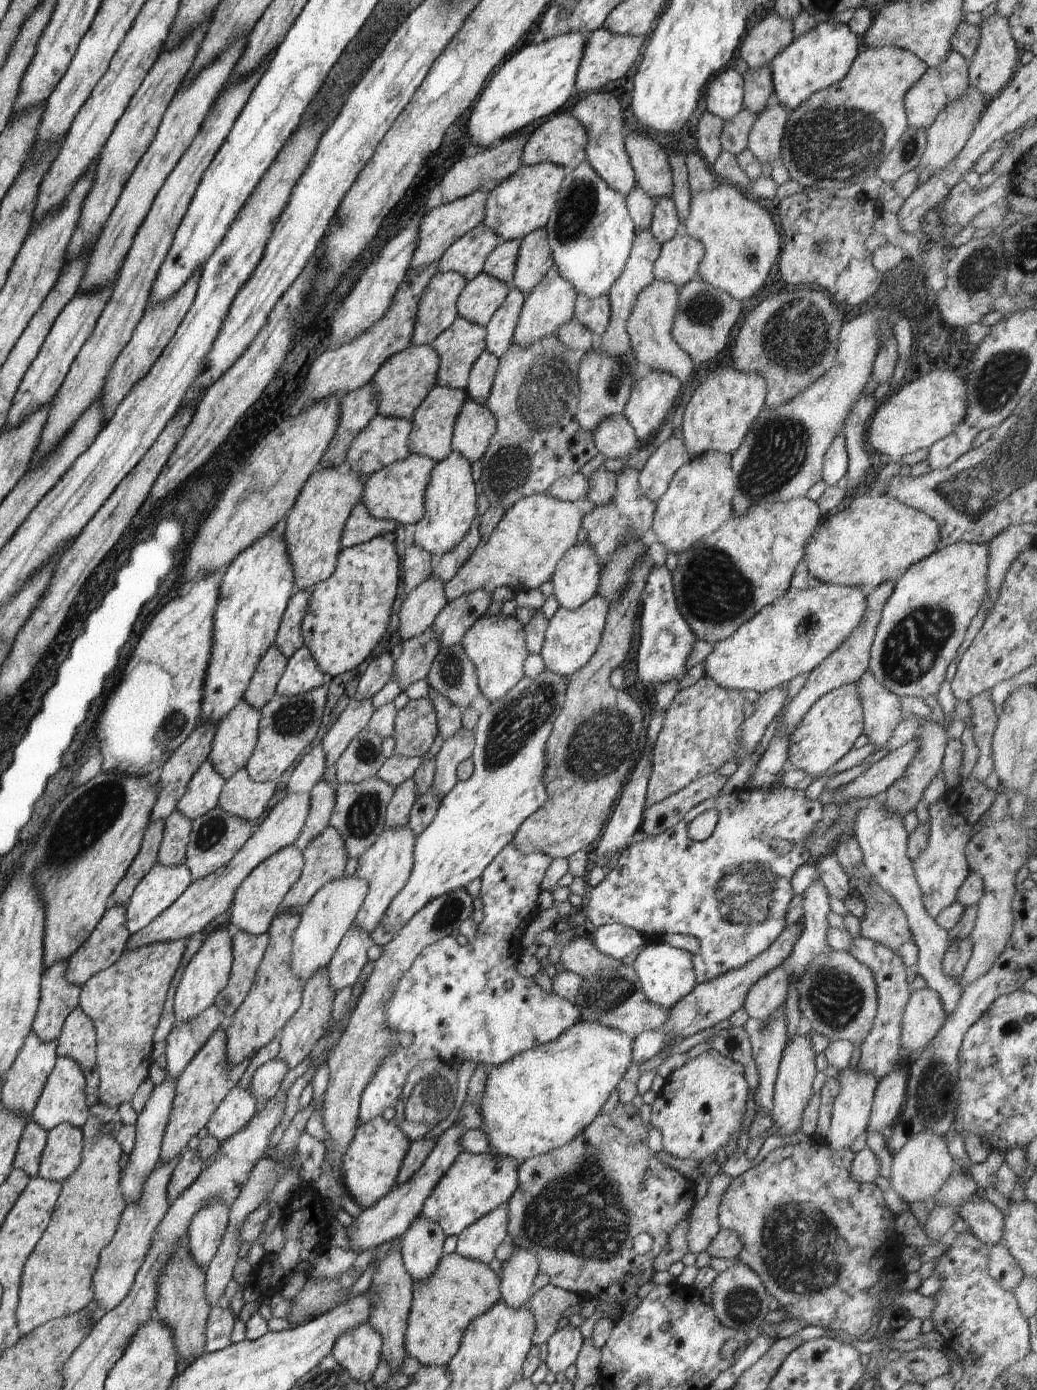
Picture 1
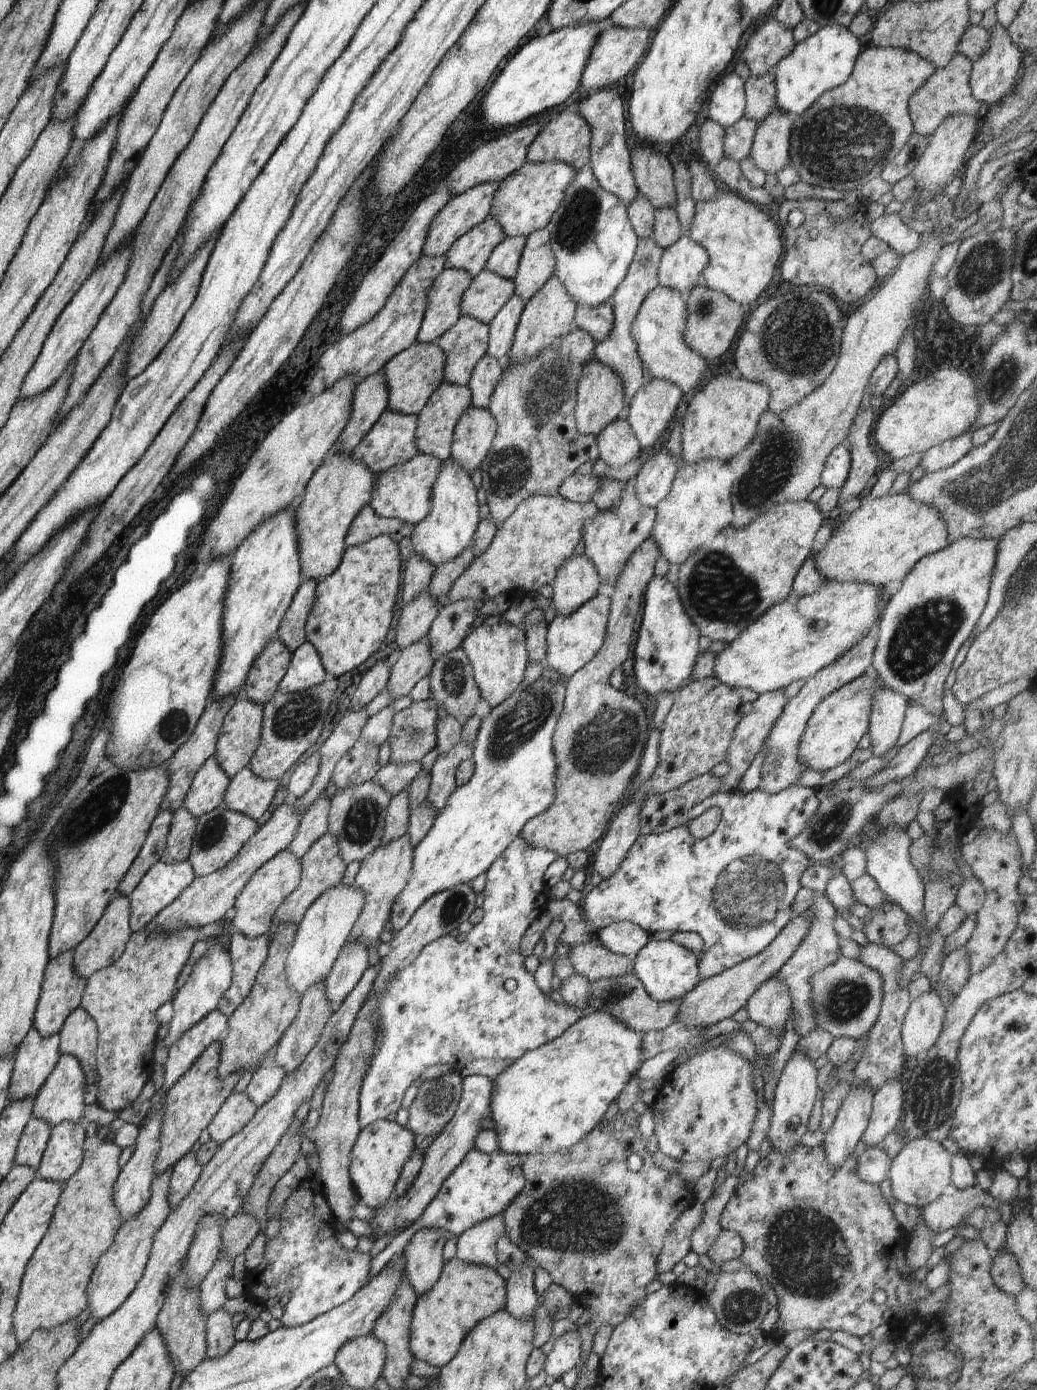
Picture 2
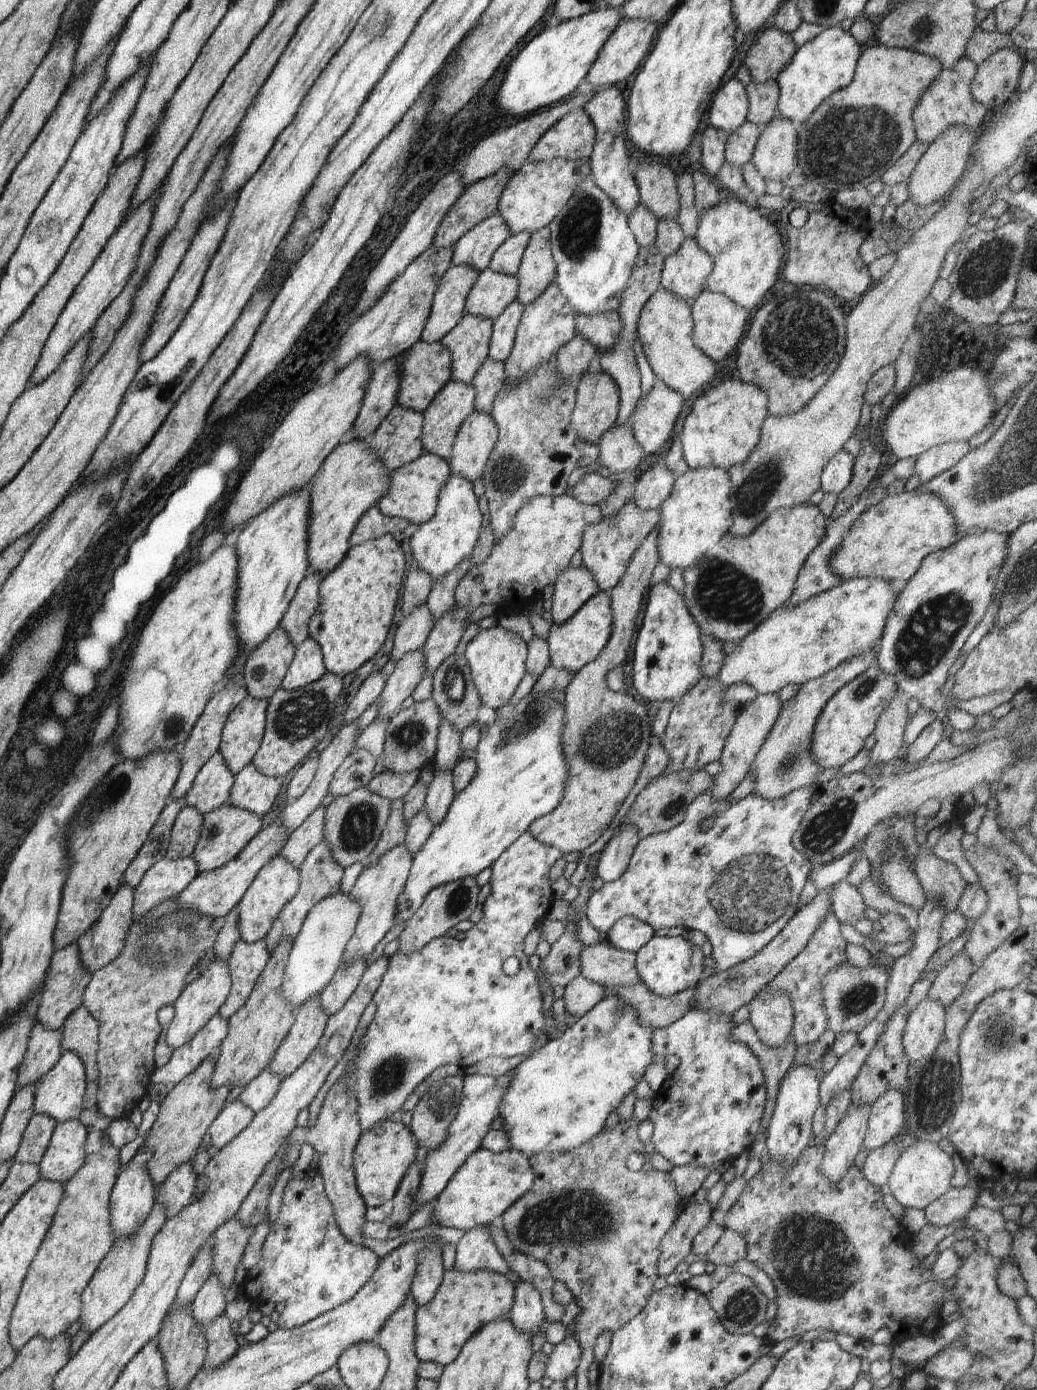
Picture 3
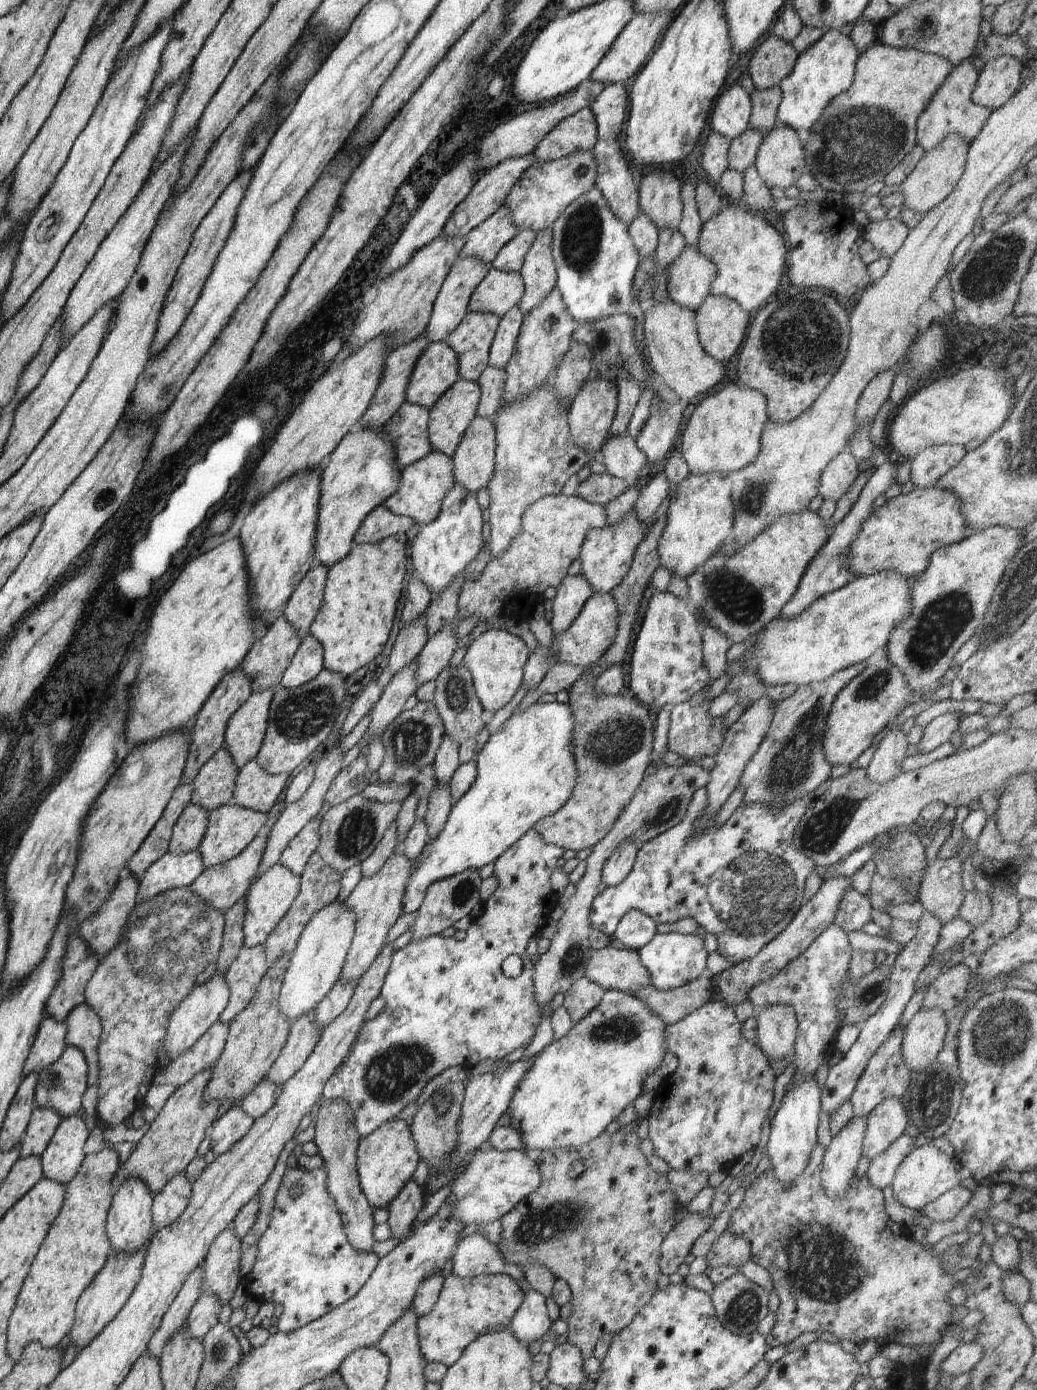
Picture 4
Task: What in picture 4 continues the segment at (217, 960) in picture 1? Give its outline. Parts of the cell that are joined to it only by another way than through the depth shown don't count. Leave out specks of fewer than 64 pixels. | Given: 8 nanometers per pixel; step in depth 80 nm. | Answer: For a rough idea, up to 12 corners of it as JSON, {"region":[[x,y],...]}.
{"region":[[222,973],[193,989],[171,1014],[170,1061],[192,1048],[229,1001]]}

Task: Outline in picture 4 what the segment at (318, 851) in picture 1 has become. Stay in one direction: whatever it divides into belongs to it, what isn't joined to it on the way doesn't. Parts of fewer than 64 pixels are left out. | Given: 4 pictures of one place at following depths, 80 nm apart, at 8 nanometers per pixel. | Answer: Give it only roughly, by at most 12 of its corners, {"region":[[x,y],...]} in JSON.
{"region":[[317,850],[300,892],[264,942],[270,964],[291,956],[314,913],[336,901],[341,874]]}

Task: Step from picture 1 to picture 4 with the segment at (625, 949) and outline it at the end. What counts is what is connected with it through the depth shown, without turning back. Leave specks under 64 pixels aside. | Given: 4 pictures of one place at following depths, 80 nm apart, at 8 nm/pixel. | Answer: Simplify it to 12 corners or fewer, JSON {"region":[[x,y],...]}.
{"region":[[631,909],[617,924],[614,944],[640,950],[657,924]]}

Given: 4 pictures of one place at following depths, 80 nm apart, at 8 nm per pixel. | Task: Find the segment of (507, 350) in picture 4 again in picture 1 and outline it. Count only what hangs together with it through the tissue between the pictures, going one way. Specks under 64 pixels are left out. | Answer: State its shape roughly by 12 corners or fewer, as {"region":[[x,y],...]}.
{"region":[[514,286],[486,326],[487,351],[502,358],[525,302]]}

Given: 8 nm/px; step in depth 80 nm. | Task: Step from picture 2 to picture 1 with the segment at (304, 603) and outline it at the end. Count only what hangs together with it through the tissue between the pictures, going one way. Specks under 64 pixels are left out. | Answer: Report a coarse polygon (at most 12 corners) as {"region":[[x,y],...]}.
{"region":[[311,590],[294,591],[274,645],[287,659],[304,644]]}

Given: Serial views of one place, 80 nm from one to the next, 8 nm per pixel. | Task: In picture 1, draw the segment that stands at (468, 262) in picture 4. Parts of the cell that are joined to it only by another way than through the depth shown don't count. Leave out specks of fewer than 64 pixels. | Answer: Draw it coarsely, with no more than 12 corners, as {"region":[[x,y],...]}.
{"region":[[438,272],[418,302],[412,343],[432,345],[458,318],[468,280]]}

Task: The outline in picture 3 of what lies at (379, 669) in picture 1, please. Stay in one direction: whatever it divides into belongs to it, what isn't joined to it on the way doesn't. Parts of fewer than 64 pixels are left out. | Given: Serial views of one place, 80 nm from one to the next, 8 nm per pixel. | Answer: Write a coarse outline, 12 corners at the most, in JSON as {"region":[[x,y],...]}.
{"region":[[372,672],[345,712],[344,725],[357,722],[377,702],[387,680]]}

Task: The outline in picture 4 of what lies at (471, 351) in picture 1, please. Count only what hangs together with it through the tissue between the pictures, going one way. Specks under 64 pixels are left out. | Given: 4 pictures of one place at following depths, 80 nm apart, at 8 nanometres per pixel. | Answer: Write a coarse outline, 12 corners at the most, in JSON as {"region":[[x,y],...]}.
{"region":[[469,312],[445,342],[477,382],[502,318]]}

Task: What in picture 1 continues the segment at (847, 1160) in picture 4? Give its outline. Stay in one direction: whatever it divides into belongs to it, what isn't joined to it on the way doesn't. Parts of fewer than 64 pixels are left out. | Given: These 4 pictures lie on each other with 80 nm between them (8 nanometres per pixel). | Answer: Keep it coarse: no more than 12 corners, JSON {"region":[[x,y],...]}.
{"region":[[847,1067],[837,1077],[828,1150],[867,1133],[876,1078]]}

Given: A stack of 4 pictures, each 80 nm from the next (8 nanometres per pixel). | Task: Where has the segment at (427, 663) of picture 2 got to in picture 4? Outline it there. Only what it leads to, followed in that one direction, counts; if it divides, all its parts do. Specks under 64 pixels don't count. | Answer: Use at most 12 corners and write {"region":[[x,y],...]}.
{"region":[[417,660],[399,670],[371,710],[380,738],[417,689]]}

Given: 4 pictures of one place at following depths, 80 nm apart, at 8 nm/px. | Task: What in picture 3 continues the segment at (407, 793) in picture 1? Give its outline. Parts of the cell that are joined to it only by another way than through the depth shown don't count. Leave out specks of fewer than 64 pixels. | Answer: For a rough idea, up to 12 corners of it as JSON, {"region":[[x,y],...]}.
{"region":[[392,801],[390,818],[378,845],[365,864],[376,864],[380,856],[404,843],[407,824],[404,802]]}

